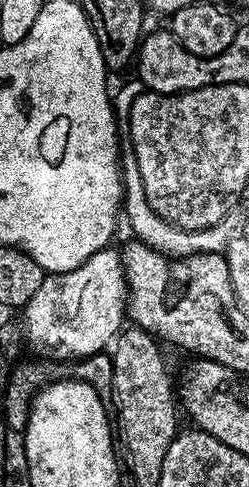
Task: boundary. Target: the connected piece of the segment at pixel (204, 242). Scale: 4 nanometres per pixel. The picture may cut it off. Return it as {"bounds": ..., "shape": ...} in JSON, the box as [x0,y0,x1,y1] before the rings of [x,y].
{"bounds":[120,146,232,258],"shape":[[[126,146],[121,149],[120,163],[122,165],[122,193],[124,195],[124,220],[130,223],[133,235],[157,252],[166,253],[170,258],[191,256],[193,252],[222,252],[230,244],[232,235],[225,223],[211,228],[201,228],[189,232],[187,228],[177,228],[170,224],[152,206],[148,206],[148,194],[144,194],[144,178],[140,178],[140,170],[136,166],[136,154],[133,148]]]}

